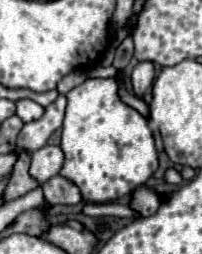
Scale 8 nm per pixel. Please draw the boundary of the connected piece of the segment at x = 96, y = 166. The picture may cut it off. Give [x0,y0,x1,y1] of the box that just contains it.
[60,72,158,204]

